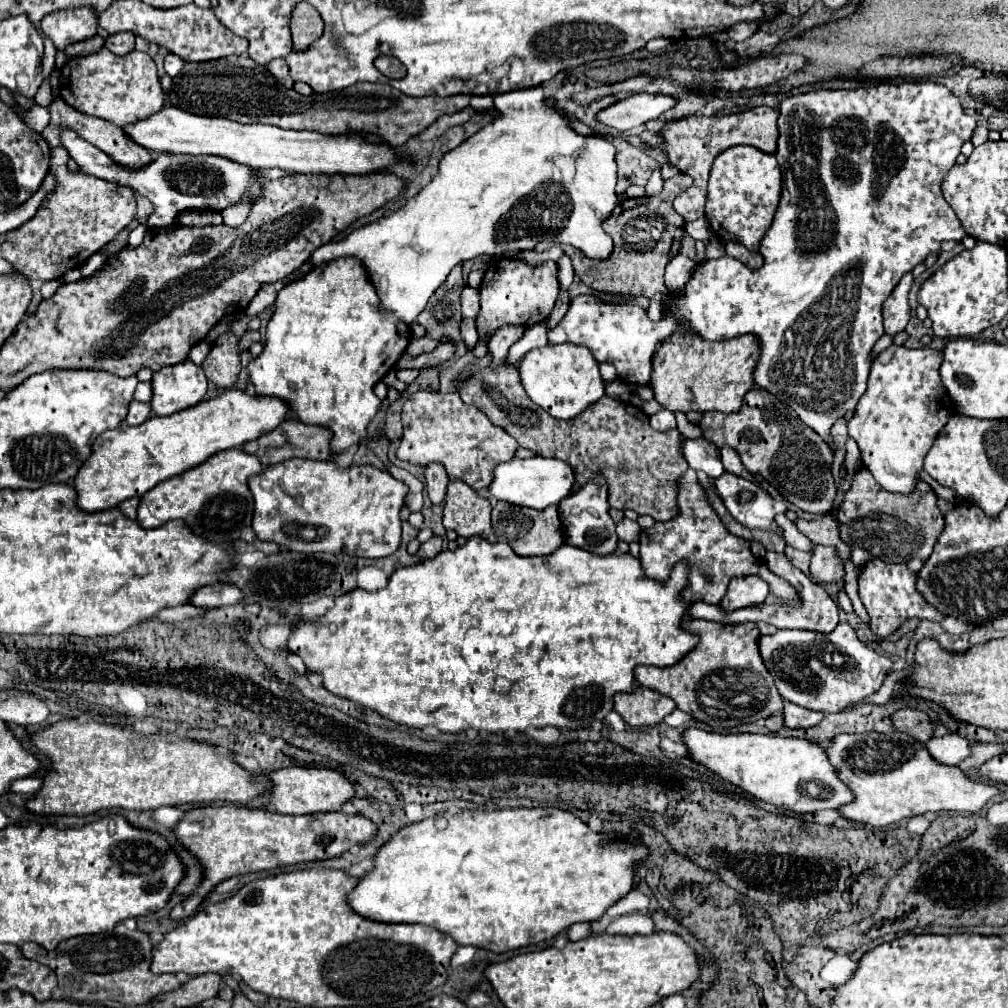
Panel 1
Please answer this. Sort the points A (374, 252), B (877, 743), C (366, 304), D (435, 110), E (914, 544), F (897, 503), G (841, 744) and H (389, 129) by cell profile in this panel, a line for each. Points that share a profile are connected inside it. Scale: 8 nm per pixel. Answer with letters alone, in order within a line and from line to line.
A
B G
C
D H
E F

